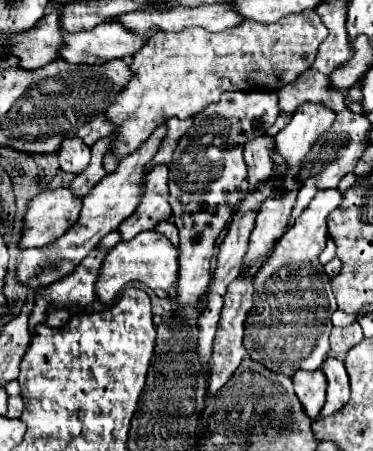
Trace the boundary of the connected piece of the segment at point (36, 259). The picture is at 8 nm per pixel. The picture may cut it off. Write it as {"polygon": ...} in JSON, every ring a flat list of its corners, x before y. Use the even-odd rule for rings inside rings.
{"polygon":[[165,122,147,138,147,142,143,142,143,146,139,146,139,150,135,150,135,154,127,154,127,158,123,158,123,162,117,164,115,172,105,174,105,178,91,188,91,192,83,198,83,210,79,214,79,220,75,222,75,226,71,226,71,230,67,230,67,234,63,234,63,238,51,242,51,246,21,252,21,256,17,258,17,276,23,284,31,288,49,286,61,280,63,276,71,274,77,268,77,264,89,254,89,250,101,242,103,236,117,230,119,222,123,222,127,216,135,212,135,208,141,202,147,178,143,166,147,166,147,162,151,162,151,158,155,156,155,150,159,150,163,134,167,134]]}

